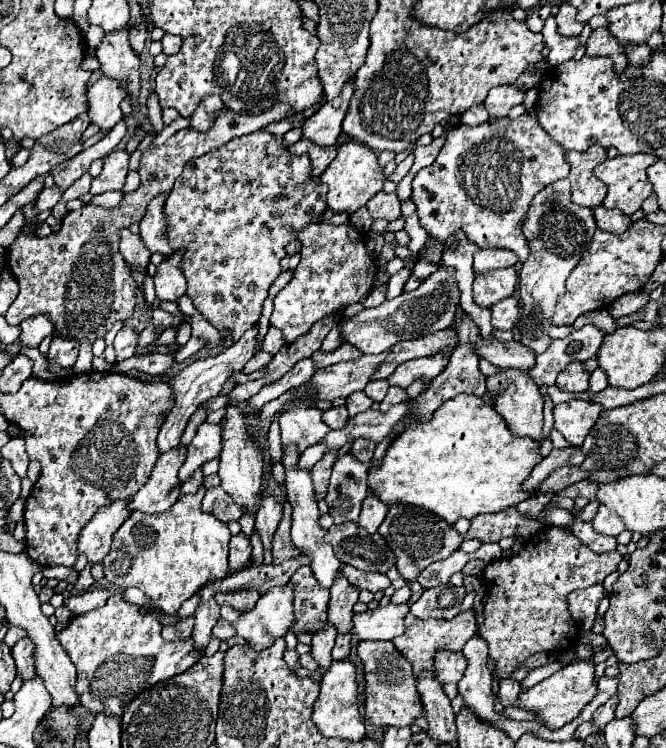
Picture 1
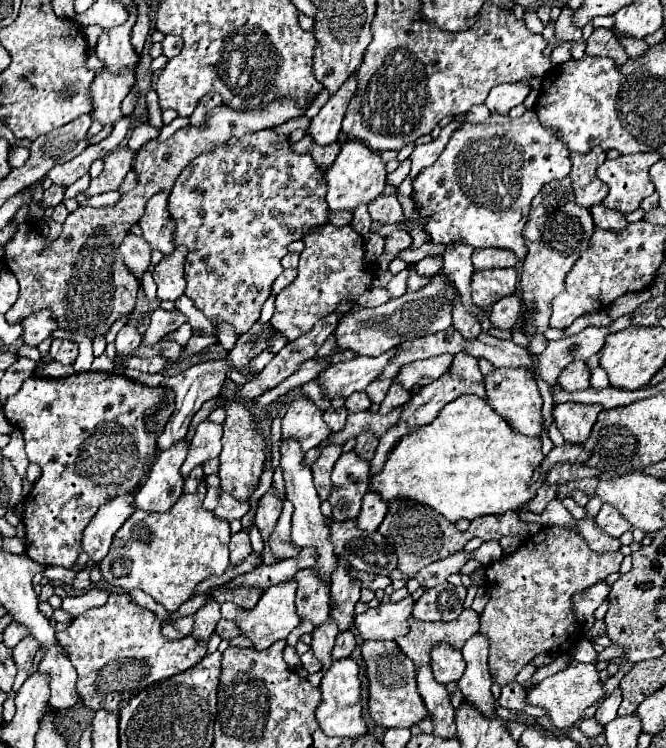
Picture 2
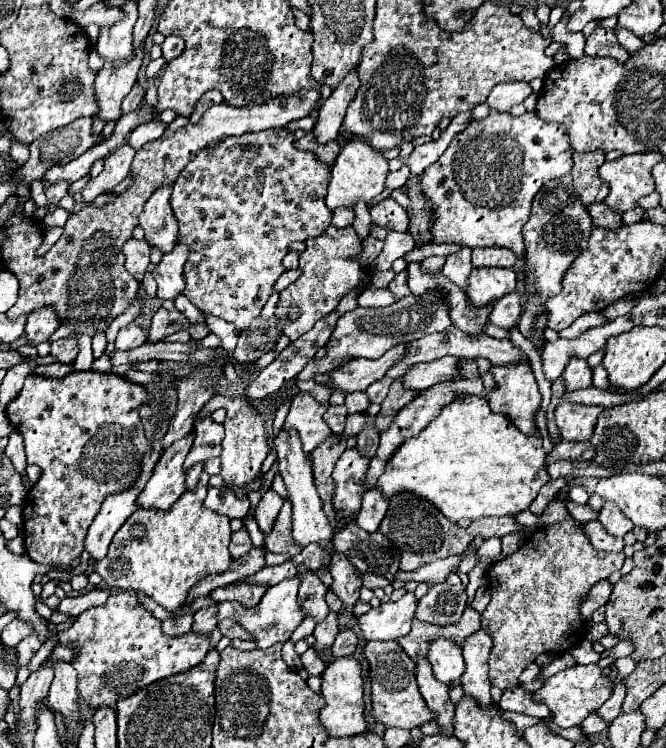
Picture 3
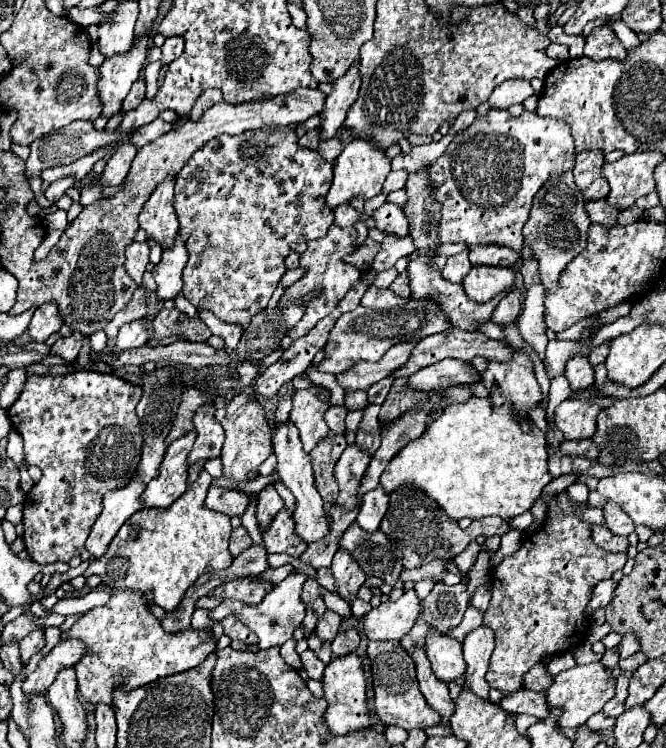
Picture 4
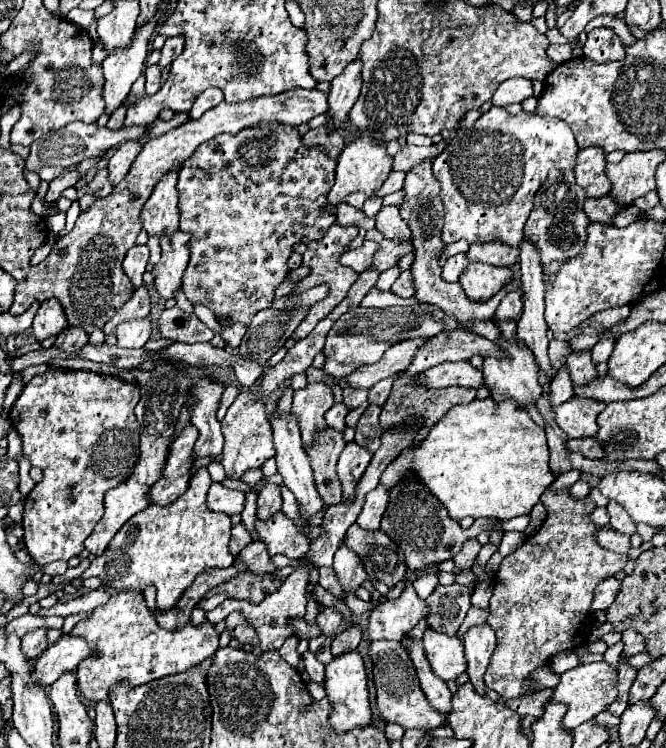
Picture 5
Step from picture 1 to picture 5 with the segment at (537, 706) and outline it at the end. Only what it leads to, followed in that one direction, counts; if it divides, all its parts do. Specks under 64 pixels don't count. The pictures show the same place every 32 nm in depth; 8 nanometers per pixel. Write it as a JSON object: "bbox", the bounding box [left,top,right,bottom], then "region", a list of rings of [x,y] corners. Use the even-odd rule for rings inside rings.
{"bbox":[550,662,618,730],"region":[[[590,662],[590,664],[580,664],[564,674],[560,674],[560,682],[552,688],[552,696],[550,700],[554,704],[566,704],[568,712],[562,718],[562,726],[566,730],[574,730],[576,726],[588,722],[592,716],[600,714],[602,710],[606,710],[606,706],[618,696],[616,690],[616,670],[610,668],[606,662]]]}

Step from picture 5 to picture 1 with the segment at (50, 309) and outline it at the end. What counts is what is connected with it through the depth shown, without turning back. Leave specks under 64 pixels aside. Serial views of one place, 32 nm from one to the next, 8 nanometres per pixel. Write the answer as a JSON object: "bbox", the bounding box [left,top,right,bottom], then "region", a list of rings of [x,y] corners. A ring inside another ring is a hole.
{"bbox":[18,316,54,348],"region":[[[32,316],[32,318],[24,320],[20,324],[20,328],[22,328],[22,332],[20,332],[18,340],[20,340],[22,348],[38,348],[38,344],[54,332],[48,316]]]}

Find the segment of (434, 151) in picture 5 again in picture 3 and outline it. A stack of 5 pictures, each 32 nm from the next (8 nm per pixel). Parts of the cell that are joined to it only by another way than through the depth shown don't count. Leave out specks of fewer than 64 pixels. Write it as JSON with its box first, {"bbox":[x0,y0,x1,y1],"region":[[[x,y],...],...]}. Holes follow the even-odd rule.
{"bbox":[388,112,472,176],"region":[[[470,112],[456,116],[456,118],[448,124],[448,128],[446,128],[446,130],[442,130],[442,134],[440,134],[440,138],[438,138],[438,140],[432,140],[432,142],[428,142],[428,144],[416,146],[416,148],[414,148],[414,152],[412,152],[406,160],[400,160],[400,158],[390,160],[390,162],[388,162],[390,172],[392,172],[392,170],[398,170],[398,168],[400,168],[400,166],[404,166],[404,164],[408,164],[408,166],[410,166],[410,172],[412,172],[412,176],[422,174],[422,172],[424,172],[424,168],[428,168],[430,164],[434,164],[434,162],[438,160],[438,156],[446,150],[446,146],[450,144],[450,140],[452,140],[454,132],[460,132],[460,130],[464,128],[464,120],[466,120],[466,124],[470,122],[470,116],[472,116]]]}

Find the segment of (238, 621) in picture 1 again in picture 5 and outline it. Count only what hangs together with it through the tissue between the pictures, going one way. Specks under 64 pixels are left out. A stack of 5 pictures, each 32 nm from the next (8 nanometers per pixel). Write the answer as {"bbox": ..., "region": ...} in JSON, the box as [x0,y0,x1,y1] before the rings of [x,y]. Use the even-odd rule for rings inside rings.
{"bbox":[208,566,310,650],"region":[[[308,566],[296,568],[296,570],[282,582],[282,586],[280,586],[276,592],[268,594],[260,604],[248,604],[248,602],[244,602],[244,600],[240,602],[240,600],[230,600],[230,598],[228,598],[228,600],[224,600],[220,606],[216,606],[214,610],[208,612],[208,620],[210,620],[212,624],[216,624],[216,622],[224,620],[230,612],[236,612],[236,610],[238,610],[238,612],[244,614],[244,618],[248,620],[248,624],[252,624],[252,628],[256,630],[256,634],[258,634],[258,638],[260,638],[260,648],[262,648],[262,650],[280,648],[280,646],[284,644],[284,640],[294,634],[290,622],[292,622],[292,620],[302,620],[304,614],[306,614],[306,596],[304,596],[304,592],[306,592],[308,580],[310,580]]]}

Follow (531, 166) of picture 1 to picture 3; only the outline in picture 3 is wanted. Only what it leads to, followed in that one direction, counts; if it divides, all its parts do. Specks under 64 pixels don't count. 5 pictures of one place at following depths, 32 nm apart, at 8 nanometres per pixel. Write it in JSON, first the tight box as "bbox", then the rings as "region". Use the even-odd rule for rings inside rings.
{"bbox":[420,112,572,258],"region":[[[490,112],[490,116],[484,118],[482,122],[470,122],[462,132],[458,132],[454,136],[454,140],[450,142],[446,152],[438,158],[438,162],[428,166],[422,172],[422,176],[420,176],[420,190],[424,194],[424,200],[430,202],[432,212],[434,212],[432,226],[430,226],[434,242],[436,244],[464,244],[464,246],[470,246],[470,248],[476,248],[476,246],[482,246],[482,248],[486,248],[486,246],[500,246],[500,248],[510,248],[518,258],[524,258],[526,248],[522,244],[522,226],[524,226],[524,222],[530,216],[530,204],[532,204],[536,192],[544,186],[544,182],[550,182],[554,178],[562,178],[570,170],[572,170],[572,148],[568,144],[568,136],[564,136],[564,128],[560,128],[560,124],[544,124],[544,120],[540,120],[536,116],[536,112],[526,112],[520,118],[512,118],[508,112],[504,112],[504,114]]]}

